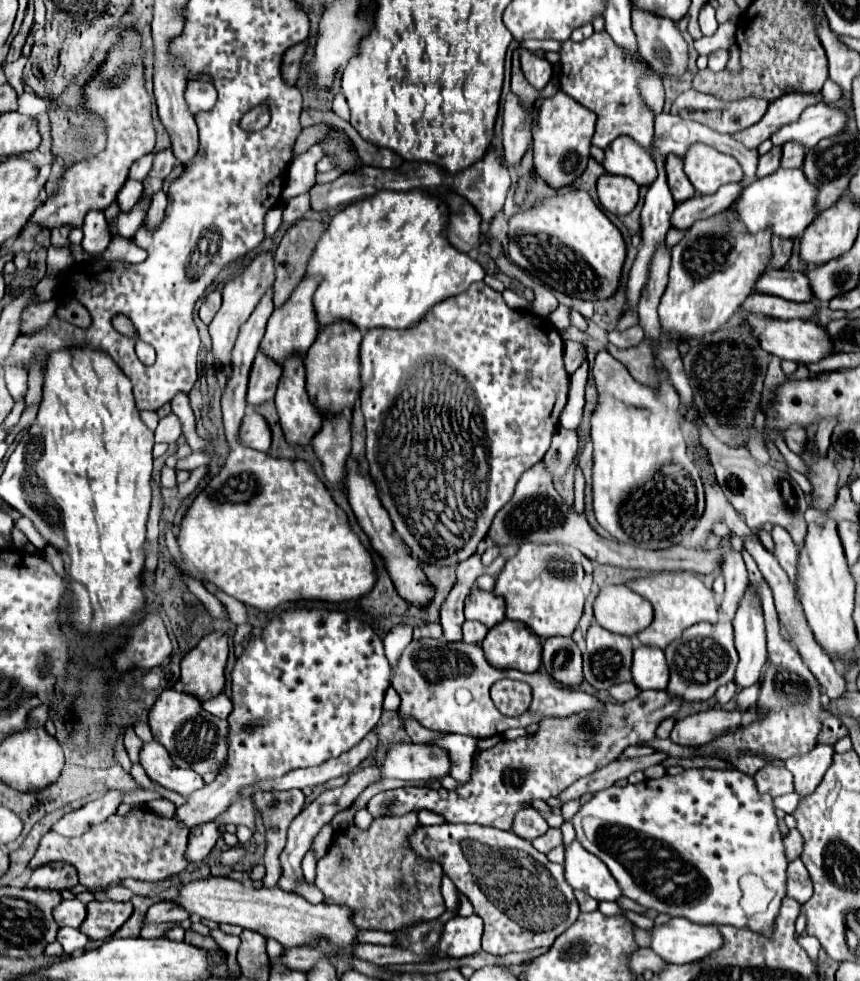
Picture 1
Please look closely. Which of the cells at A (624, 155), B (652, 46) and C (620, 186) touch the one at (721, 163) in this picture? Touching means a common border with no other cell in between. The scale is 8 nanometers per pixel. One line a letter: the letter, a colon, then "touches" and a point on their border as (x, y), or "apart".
A: apart
B: apart
C: apart

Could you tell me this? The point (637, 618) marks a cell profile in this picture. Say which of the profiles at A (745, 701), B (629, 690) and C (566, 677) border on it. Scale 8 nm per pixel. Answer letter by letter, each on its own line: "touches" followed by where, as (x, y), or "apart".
A: apart
B: apart
C: apart

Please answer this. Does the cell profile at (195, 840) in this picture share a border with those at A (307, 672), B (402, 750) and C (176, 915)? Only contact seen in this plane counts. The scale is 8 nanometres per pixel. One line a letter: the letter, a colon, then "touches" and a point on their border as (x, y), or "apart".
A: touches (201, 824)
B: apart
C: apart

